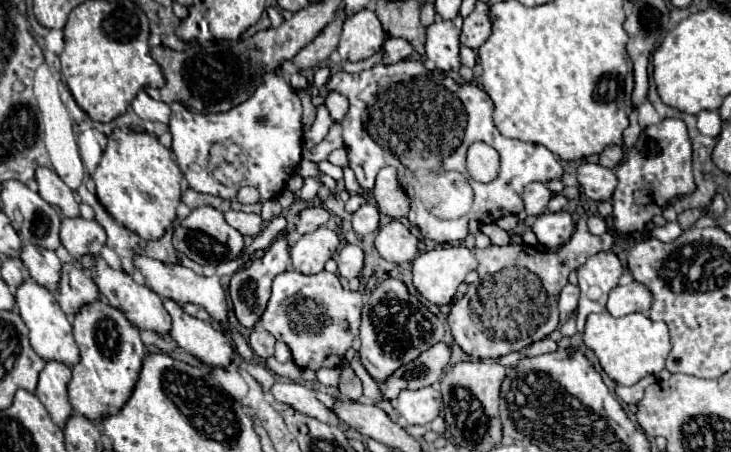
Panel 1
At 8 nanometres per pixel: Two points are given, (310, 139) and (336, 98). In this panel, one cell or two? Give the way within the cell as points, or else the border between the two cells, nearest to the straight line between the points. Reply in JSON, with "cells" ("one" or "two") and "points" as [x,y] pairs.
{"cells":"two","points":[[325,104],[328,107],[330,116],[332,116],[332,118],[335,121]]}

